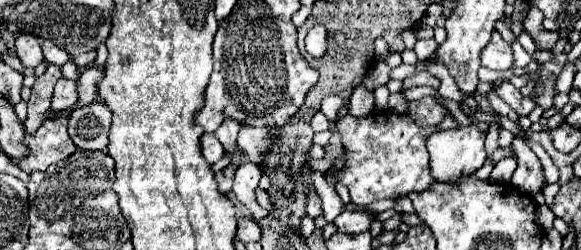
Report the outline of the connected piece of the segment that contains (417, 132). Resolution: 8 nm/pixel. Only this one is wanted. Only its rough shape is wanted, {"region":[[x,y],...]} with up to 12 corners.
{"region":[[375,111],[339,117],[351,203],[425,191],[425,141],[454,129]]}

